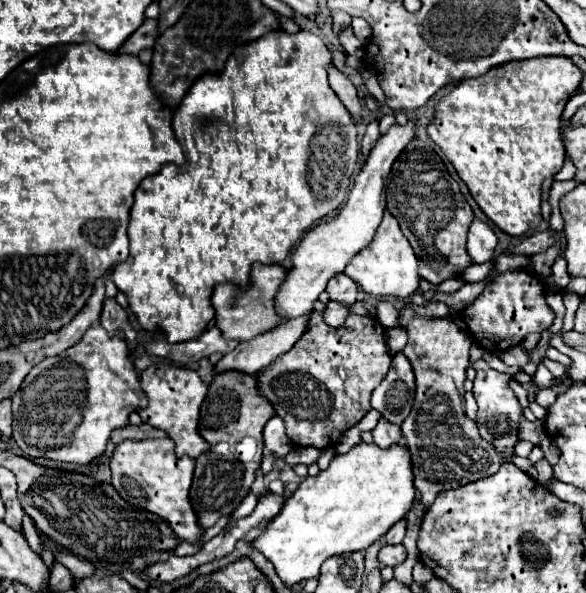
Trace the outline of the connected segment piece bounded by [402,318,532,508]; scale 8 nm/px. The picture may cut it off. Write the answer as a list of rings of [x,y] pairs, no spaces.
[[[414,318],[406,324],[406,332],[408,344],[402,352],[412,362],[416,374],[416,398],[412,412],[402,422],[402,434],[404,444],[412,452],[414,486],[418,488],[424,506],[432,506],[436,496],[446,488],[458,488],[496,474],[504,462],[512,462],[526,472],[532,466],[530,460],[514,454],[500,456],[465,414],[462,384],[466,380],[466,368],[470,366],[468,350],[474,342],[472,334],[458,328],[452,318]]]

